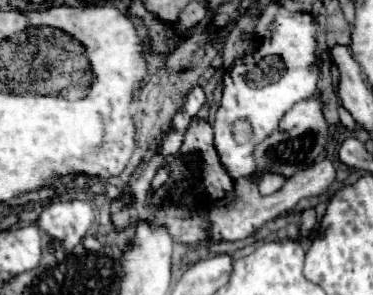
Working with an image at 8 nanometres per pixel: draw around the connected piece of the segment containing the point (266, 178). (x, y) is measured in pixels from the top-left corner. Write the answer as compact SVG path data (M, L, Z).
M259 172L259 192L263 196L277 192L283 184L287 182L287 178L283 178L281 174L271 174L271 172Z

